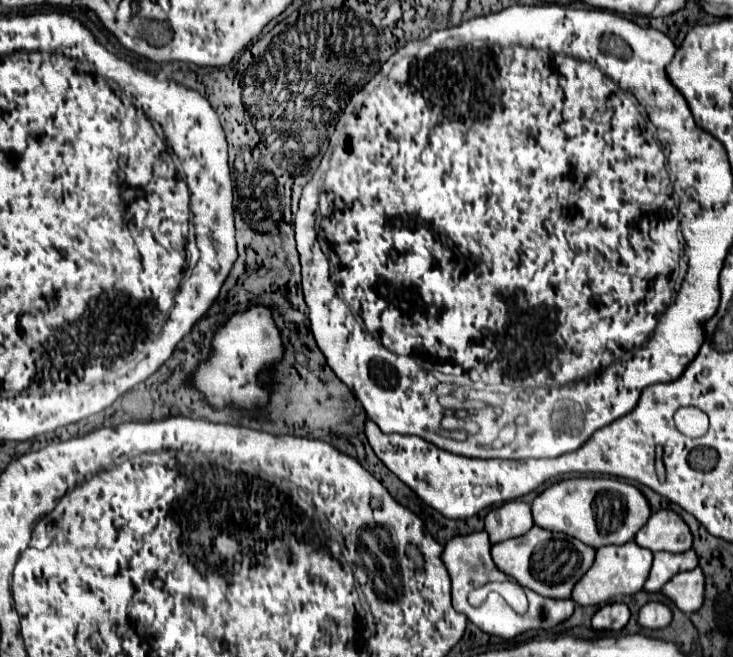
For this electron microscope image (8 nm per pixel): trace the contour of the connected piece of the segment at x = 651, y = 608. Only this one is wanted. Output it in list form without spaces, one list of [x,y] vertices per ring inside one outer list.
[[[649,602],[649,604],[645,604],[641,608],[637,622],[643,628],[649,628],[649,630],[665,628],[671,622],[671,610],[665,604],[661,604],[661,602]]]

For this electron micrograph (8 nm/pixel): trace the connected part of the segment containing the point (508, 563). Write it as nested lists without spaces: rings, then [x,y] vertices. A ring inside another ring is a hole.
[[[533,526],[525,536],[495,544],[491,548],[491,558],[495,566],[507,576],[515,578],[519,586],[529,588],[545,598],[565,600],[571,596],[573,586],[581,580],[581,576],[593,564],[595,552],[593,548],[585,548],[585,544],[573,540],[571,536]]]

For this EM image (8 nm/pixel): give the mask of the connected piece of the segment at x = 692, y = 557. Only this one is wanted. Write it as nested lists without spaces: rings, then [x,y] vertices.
[[[693,550],[683,552],[683,554],[667,554],[667,552],[659,552],[653,554],[653,566],[649,572],[649,578],[643,586],[645,592],[659,592],[663,588],[663,584],[667,580],[671,580],[675,574],[685,572],[685,570],[693,570],[697,568],[697,554]]]

